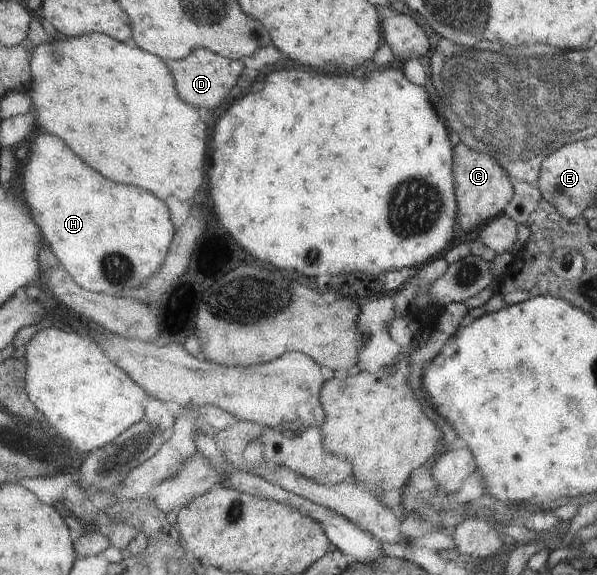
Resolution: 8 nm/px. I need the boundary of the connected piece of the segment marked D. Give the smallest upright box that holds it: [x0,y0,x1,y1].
[168,48,244,112]

